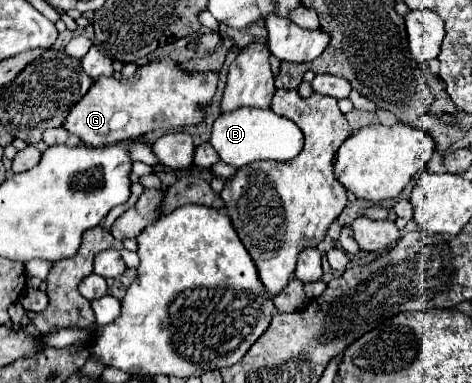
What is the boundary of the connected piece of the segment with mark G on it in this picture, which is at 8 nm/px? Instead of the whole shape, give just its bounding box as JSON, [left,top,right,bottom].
[64,60,218,146]

